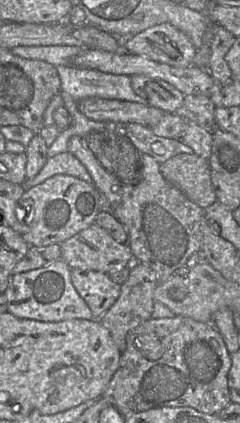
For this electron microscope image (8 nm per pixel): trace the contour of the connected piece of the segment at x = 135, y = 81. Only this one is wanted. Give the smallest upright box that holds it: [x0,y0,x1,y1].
[131,74,184,113]

